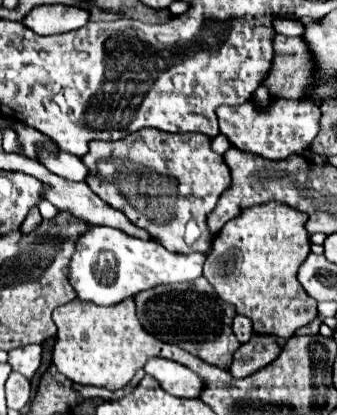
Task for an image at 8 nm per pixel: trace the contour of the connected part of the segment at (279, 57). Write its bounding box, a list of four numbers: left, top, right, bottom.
[260,37,312,99]

